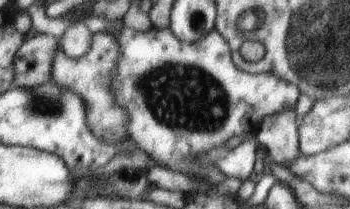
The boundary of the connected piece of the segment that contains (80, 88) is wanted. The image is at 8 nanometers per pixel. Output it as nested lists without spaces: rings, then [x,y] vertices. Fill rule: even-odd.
[[[99,31],[92,35],[91,48],[81,58],[69,58],[65,52],[59,50],[54,58],[54,68],[51,72],[51,79],[65,90],[75,92],[77,96],[86,101],[86,111],[89,113],[89,125],[95,136],[103,140],[115,141],[129,137],[130,114],[125,108],[119,106],[118,98],[115,97],[115,90],[111,88],[111,82],[118,75],[119,60],[122,59],[122,46],[119,40],[108,31]]]

